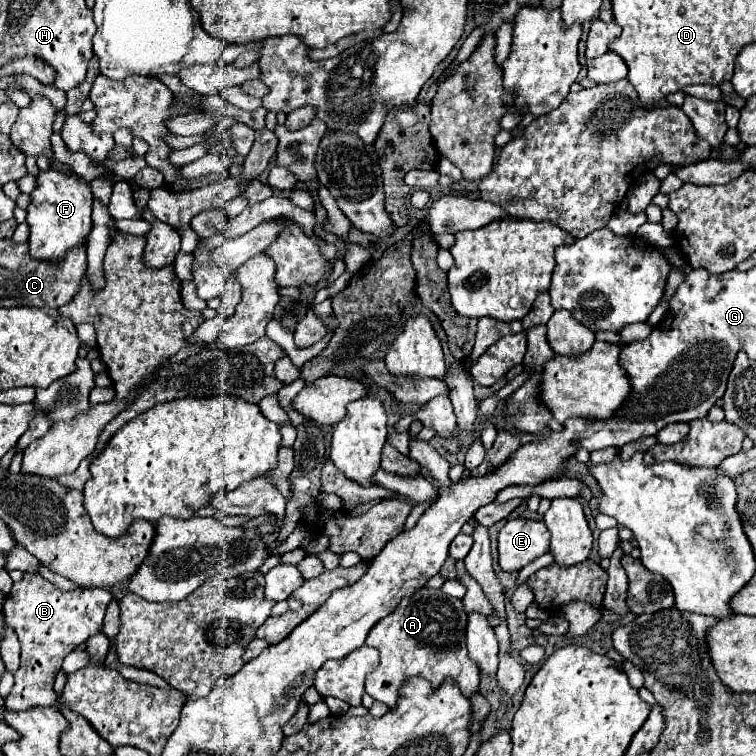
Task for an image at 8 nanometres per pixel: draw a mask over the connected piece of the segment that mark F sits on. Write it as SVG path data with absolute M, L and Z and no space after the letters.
M57 168L41 170L35 176L37 188L29 194L31 204L27 208L27 224L31 228L29 248L31 256L39 260L57 260L65 256L65 252L77 244L85 244L85 236L91 232L91 210L93 210L93 194L89 182L77 176L67 176L65 172L57 172Z

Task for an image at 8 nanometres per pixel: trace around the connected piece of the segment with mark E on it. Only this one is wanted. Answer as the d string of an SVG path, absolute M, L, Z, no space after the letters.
M511 518L499 532L497 550L499 566L505 572L517 572L549 550L549 530L537 520Z

